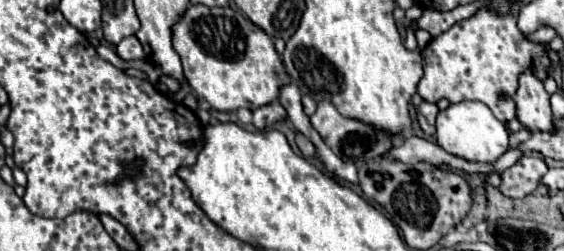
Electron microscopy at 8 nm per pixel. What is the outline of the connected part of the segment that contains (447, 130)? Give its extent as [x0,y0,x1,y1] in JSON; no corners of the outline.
[436,101,508,163]

